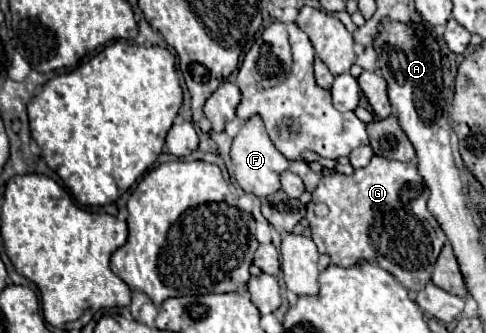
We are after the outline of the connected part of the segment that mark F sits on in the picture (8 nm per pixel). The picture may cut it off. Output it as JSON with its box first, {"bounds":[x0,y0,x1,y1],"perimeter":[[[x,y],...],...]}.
{"bounds":[232,115,290,197],"perimeter":[[[256,115],[250,121],[242,123],[240,133],[232,141],[232,163],[234,163],[234,177],[238,185],[256,195],[256,197],[268,197],[280,189],[280,175],[290,167],[290,161],[274,147],[270,141],[262,119]]]}

